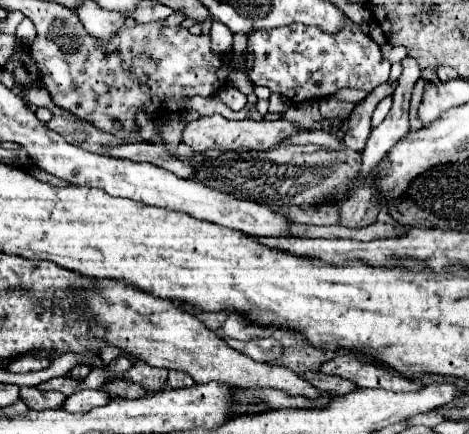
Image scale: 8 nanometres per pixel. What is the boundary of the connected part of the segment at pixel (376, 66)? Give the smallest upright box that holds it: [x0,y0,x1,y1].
[240,19,390,105]

